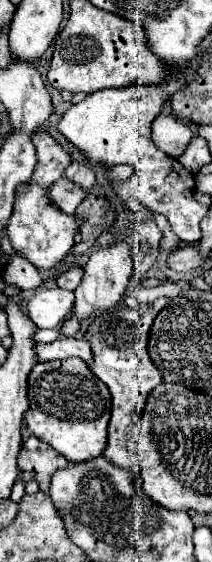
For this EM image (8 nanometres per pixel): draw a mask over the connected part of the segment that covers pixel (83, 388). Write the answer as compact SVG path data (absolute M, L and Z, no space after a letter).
M83 360L39 362L29 374L29 404L31 408L25 420L41 442L51 444L73 462L87 462L103 454L111 416L111 394Z

